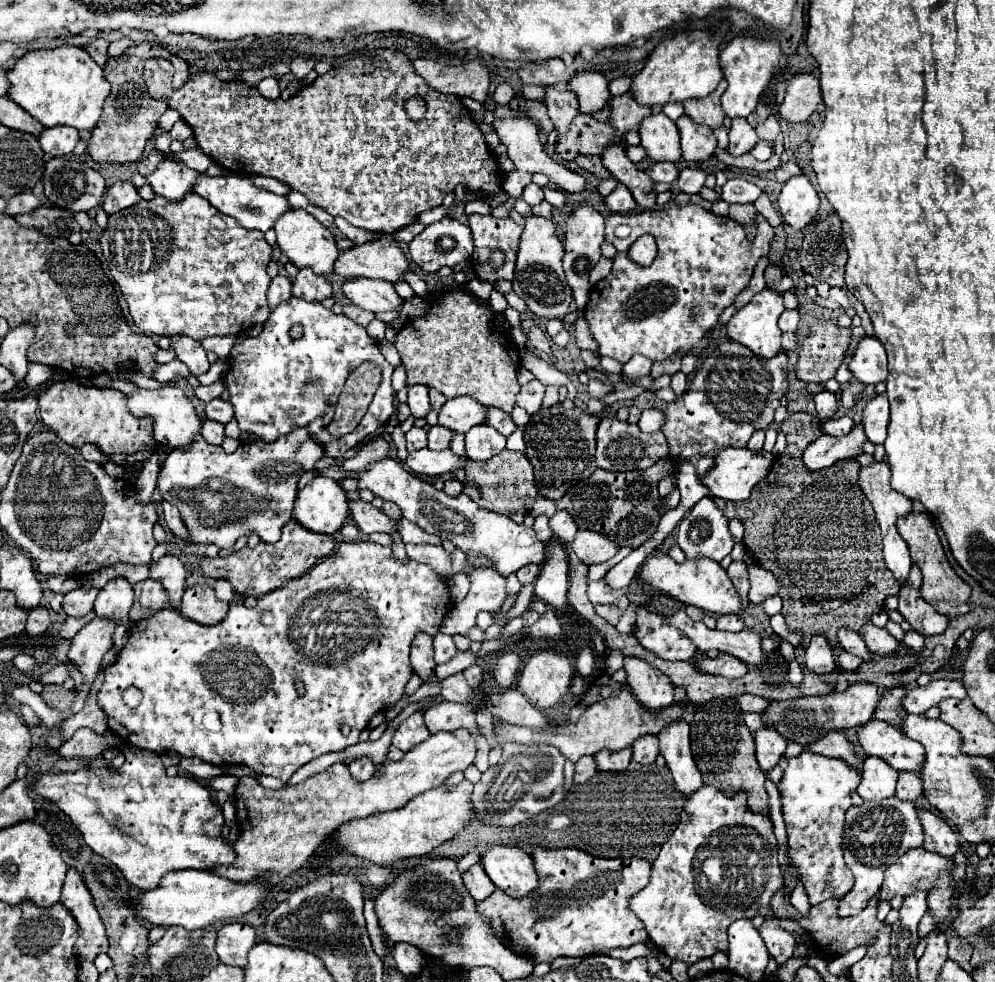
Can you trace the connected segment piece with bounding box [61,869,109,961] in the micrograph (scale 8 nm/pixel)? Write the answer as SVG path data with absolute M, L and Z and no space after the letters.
M75 869L67 871L61 903L73 913L79 923L79 939L75 943L75 955L85 961L93 961L99 953L107 953L107 935L103 921L89 897L89 889L81 881L81 875Z

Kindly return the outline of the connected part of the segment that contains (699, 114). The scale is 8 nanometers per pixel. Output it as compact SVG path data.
M723 79L717 89L707 95L705 99L689 99L685 101L685 115L691 117L695 123L699 125L707 125L711 129L717 129L723 125L723 111L721 111L721 105L719 105L719 99L723 95L723 91L727 89L727 81Z

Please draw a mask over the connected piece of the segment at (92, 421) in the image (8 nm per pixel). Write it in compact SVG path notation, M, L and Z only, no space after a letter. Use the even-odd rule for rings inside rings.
M77 381L51 383L45 389L45 395L39 397L39 409L41 423L57 433L65 443L77 449L85 443L93 443L117 465L139 465L157 449L157 441L153 441L153 421L149 421L149 417L133 417L125 405L125 393L117 389L85 387Z

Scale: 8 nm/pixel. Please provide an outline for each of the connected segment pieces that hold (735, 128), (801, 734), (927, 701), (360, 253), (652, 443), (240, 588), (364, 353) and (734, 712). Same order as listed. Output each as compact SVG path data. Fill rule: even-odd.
M733 119L733 125L729 129L729 147L727 151L731 155L745 155L757 145L759 137L755 129L747 123L747 119Z
M855 683L849 685L843 693L829 693L817 697L797 697L789 701L771 701L767 711L763 713L767 725L773 725L787 741L799 741L801 745L809 745L823 737L831 729L847 729L865 725L873 719L879 701L879 687L875 683Z
M931 681L925 687L915 687L909 689L909 693L903 699L903 707L907 713L925 713L929 707L939 705L939 701L955 697L955 699L965 699L965 687L961 681Z
M383 235L379 241L369 241L343 251L335 263L335 273L351 277L369 277L383 281L403 281L411 271L405 255L399 253L399 245Z
M607 417L601 419L597 429L597 453L595 453L597 467L605 471L633 471L633 469L643 471L667 455L669 455L667 439L661 431L643 433L639 431L637 425L631 425L631 423L623 423L617 419L607 419Z
M293 519L287 521L281 529L281 539L277 543L265 543L259 541L255 547L243 547L227 557L201 557L199 569L205 577L213 579L227 579L233 589L241 595L251 595L255 599L267 595L273 589L283 587L289 579L301 577L305 571L309 571L313 565L317 565L321 559L329 557L333 549L337 547L335 537L325 537L323 533L309 533L303 525L297 525Z
M291 297L291 301L279 305L277 309L271 311L269 319L263 325L263 331L257 337L249 337L249 339L237 343L231 349L229 371L225 373L223 381L225 381L225 389L231 395L231 403L233 403L233 409L235 409L235 419L239 421L239 429L241 431L253 433L253 435L257 435L263 441L275 441L275 439L279 439L279 435L287 435L289 431L293 431L297 427L305 427L305 429L309 429L313 439L319 445L323 445L325 455L341 459L345 451L353 449L365 437L379 433L381 427L393 415L393 411L395 411L395 391L391 387L391 373L393 373L393 369L395 367L389 365L385 361L385 357L381 355L377 343L355 321L351 321L345 315L335 315L333 311L325 309L321 303L307 303L307 301ZM293 325L301 325L303 327L303 337L301 339L293 339L291 341L289 331L291 331ZM365 361L373 361L375 365L381 367L383 379L381 379L381 385L377 387L377 395L373 397L367 415L361 419L361 427L357 427L355 431L347 433L341 439L333 439L327 433L327 425L333 419L333 407L337 403L337 397L339 397L339 393L341 393L349 373L355 367L359 367L361 363L365 363Z
M715 697L703 703L691 721L691 749L699 765L703 781L715 785L719 791L733 795L737 789L747 791L749 809L757 813L769 813L765 773L755 759L753 735L743 721L743 711L733 697Z

